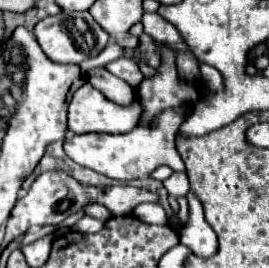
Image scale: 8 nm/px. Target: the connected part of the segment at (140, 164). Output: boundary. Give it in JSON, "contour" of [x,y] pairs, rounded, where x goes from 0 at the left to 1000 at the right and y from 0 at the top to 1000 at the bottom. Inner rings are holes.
{"contour":[[[632,403],[595,418],[565,463],[506,470],[468,500],[245,500],[238,567],[283,612],[342,627],[424,672],[543,664],[602,612],[632,619],[654,642],[677,642],[684,604],[647,545],[647,507],[691,440],[699,440],[699,410]]]}

